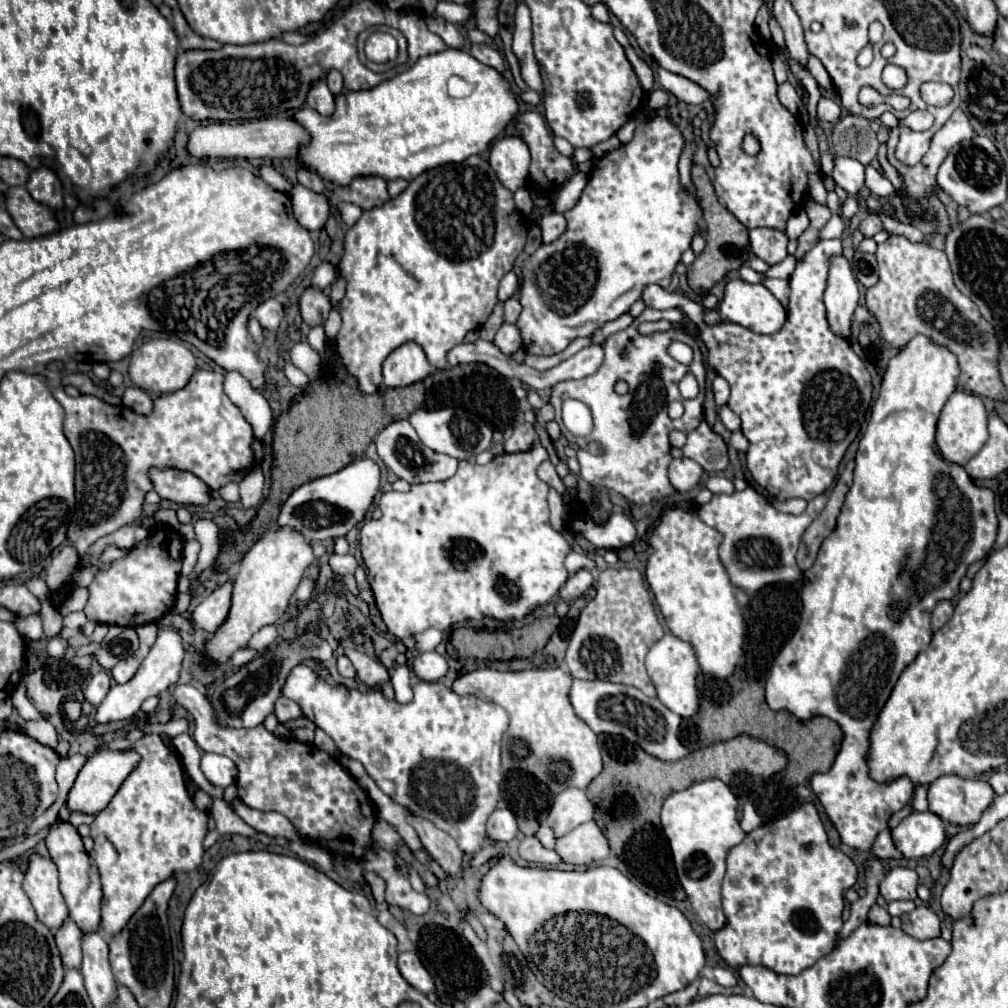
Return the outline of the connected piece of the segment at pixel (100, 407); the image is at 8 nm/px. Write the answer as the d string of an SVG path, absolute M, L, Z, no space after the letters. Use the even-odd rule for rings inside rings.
M197 370L185 388L159 396L149 416L135 414L125 406L111 406L97 396L71 398L65 394L65 390L53 390L53 396L65 410L63 432L75 450L75 462L77 462L77 472L75 472L77 506L67 528L67 542L75 546L81 560L79 566L83 566L87 550L99 538L103 538L105 534L113 534L125 524L141 520L145 494L153 490L153 482L149 478L151 468L159 470L175 468L191 472L197 478L201 478L211 488L213 494L219 494L219 488L223 488L225 484L241 482L255 464L253 428L243 418L239 408L223 392L223 374L219 372Z

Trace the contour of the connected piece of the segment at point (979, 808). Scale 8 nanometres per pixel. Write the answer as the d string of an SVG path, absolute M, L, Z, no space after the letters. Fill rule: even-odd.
M945 774L929 786L929 810L957 826L977 824L993 800L995 790L979 778Z

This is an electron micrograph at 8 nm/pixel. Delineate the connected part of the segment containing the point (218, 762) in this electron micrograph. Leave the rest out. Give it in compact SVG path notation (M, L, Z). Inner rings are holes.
M213 752L203 754L203 758L201 758L201 770L203 770L205 778L207 778L211 784L221 786L221 788L227 788L227 786L233 784L235 778L237 778L237 768L235 768L235 764L233 764L227 756L213 754Z

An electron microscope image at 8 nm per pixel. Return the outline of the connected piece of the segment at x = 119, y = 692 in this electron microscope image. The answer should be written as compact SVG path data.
M159 628L157 642L153 644L147 658L141 662L137 674L127 684L115 684L105 696L105 700L95 706L95 714L93 714L95 722L107 724L107 722L117 722L117 720L131 720L139 712L143 700L147 700L149 696L159 696L161 692L171 688L171 684L177 684L181 660L183 660L183 642L181 642L179 632L173 628Z

